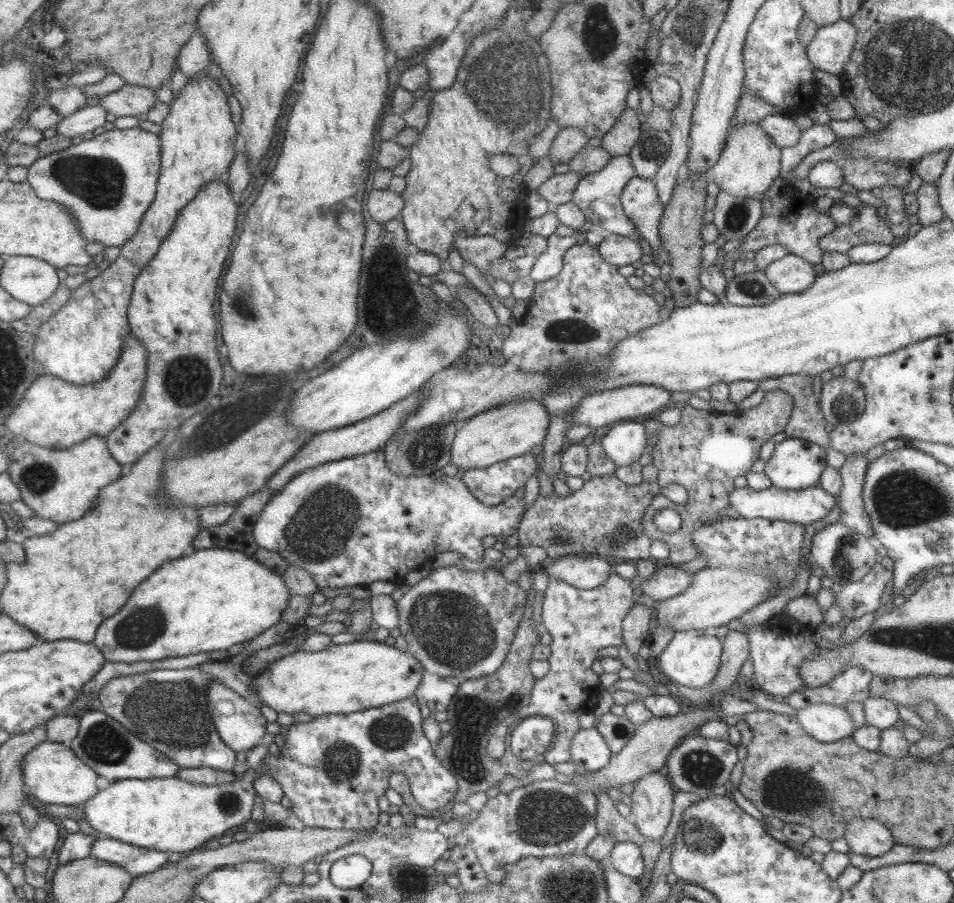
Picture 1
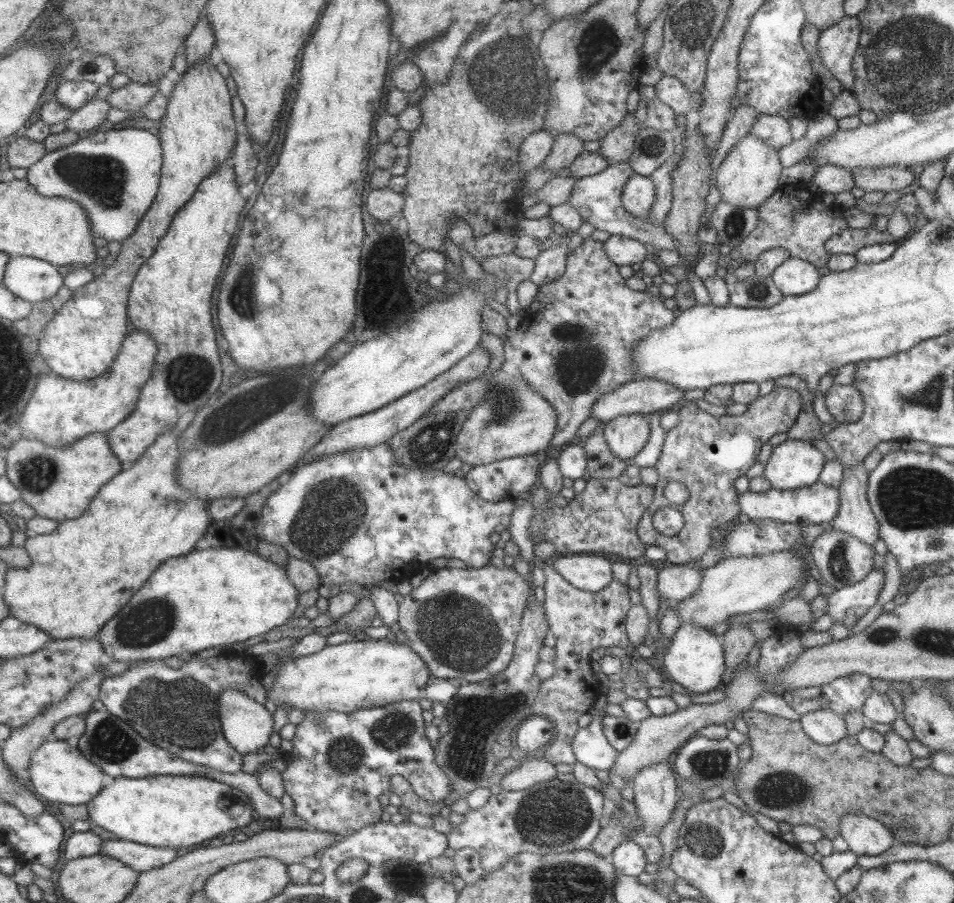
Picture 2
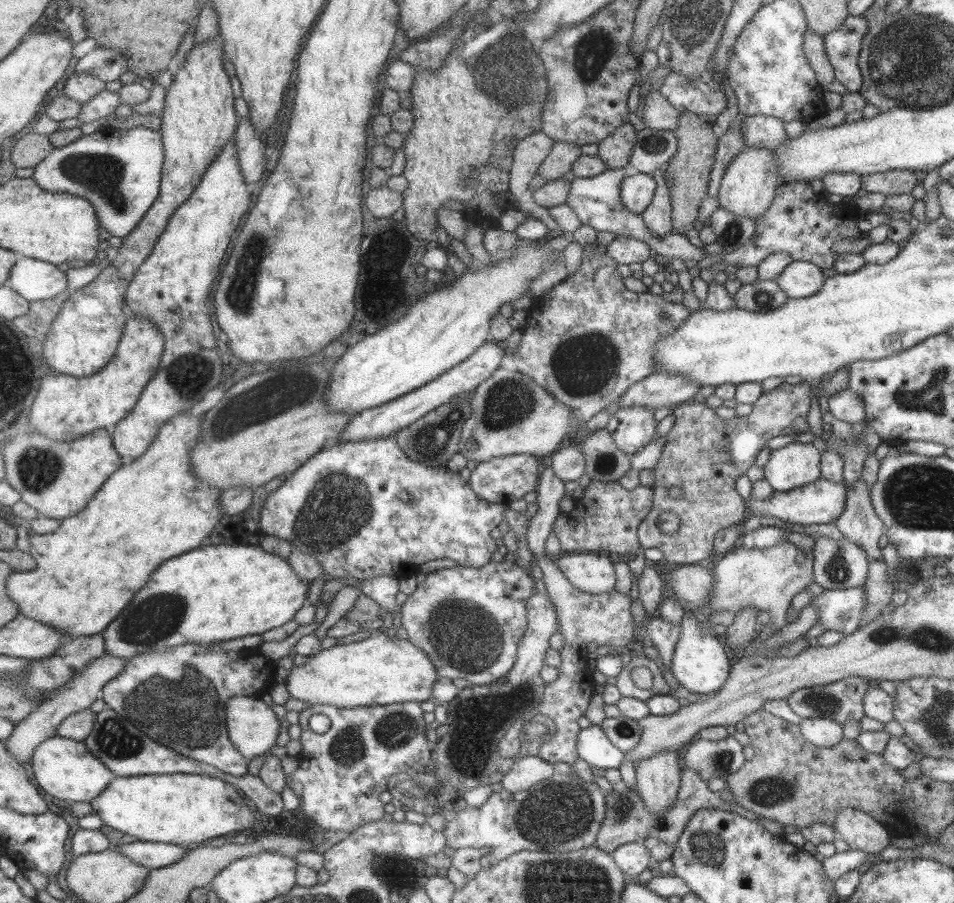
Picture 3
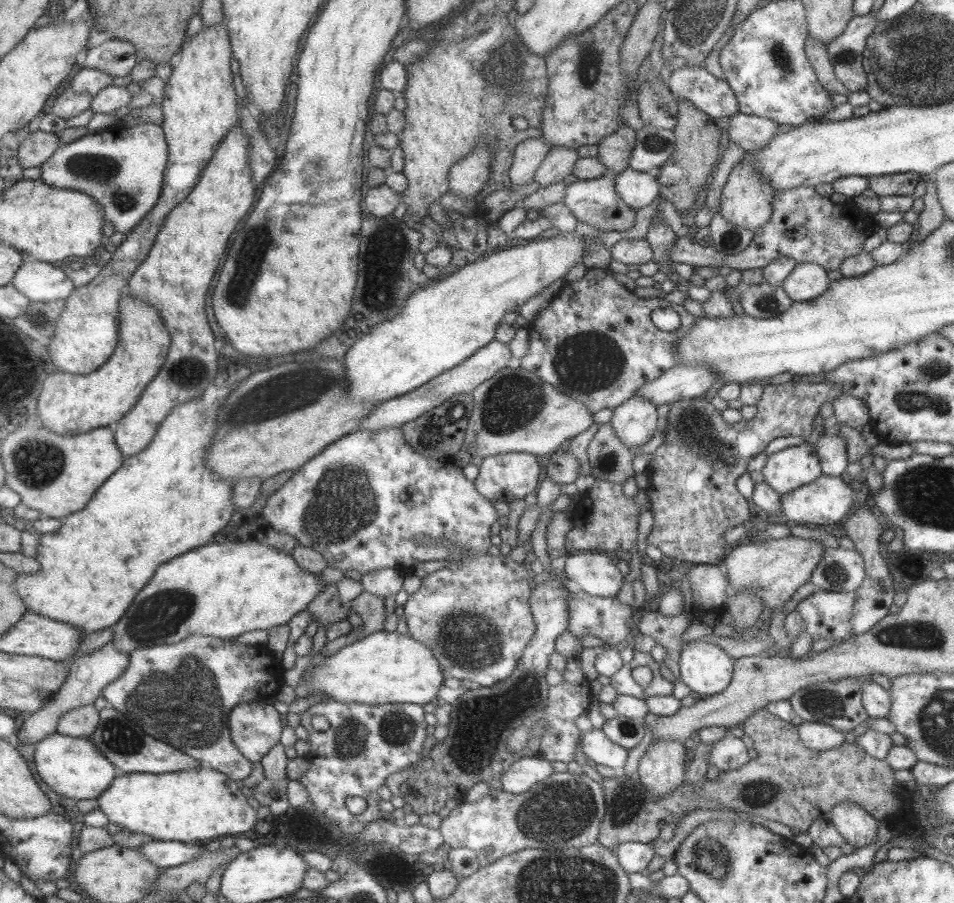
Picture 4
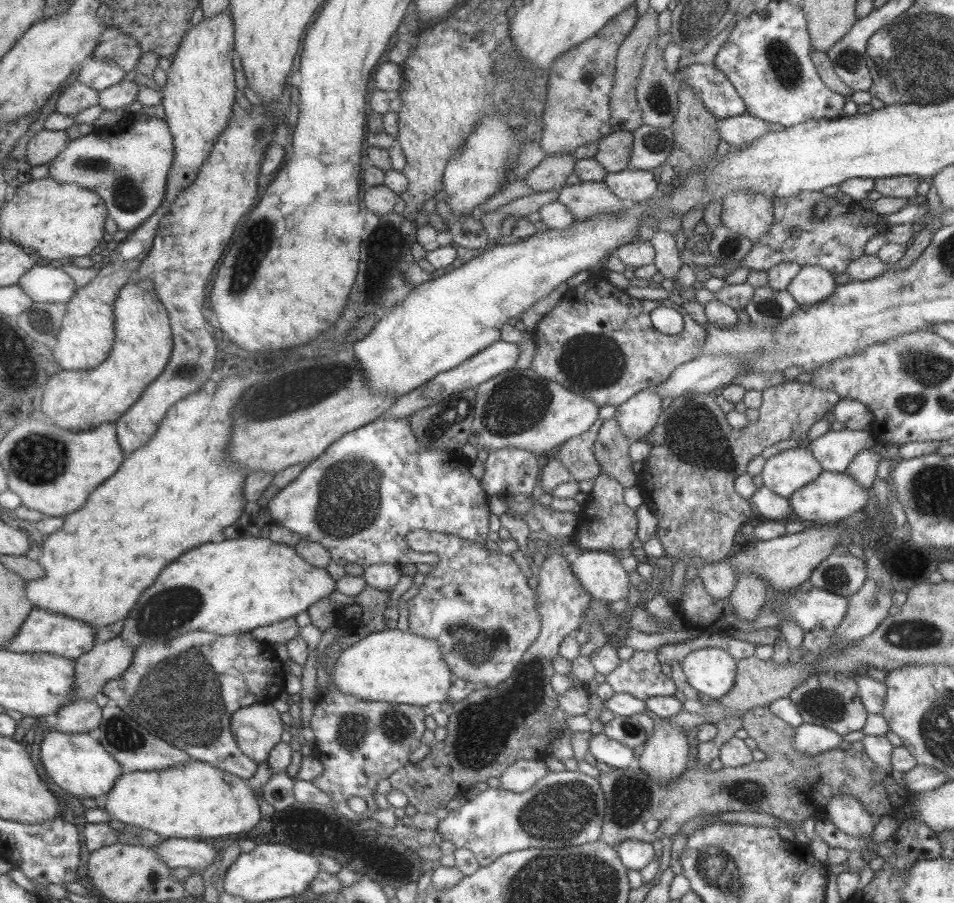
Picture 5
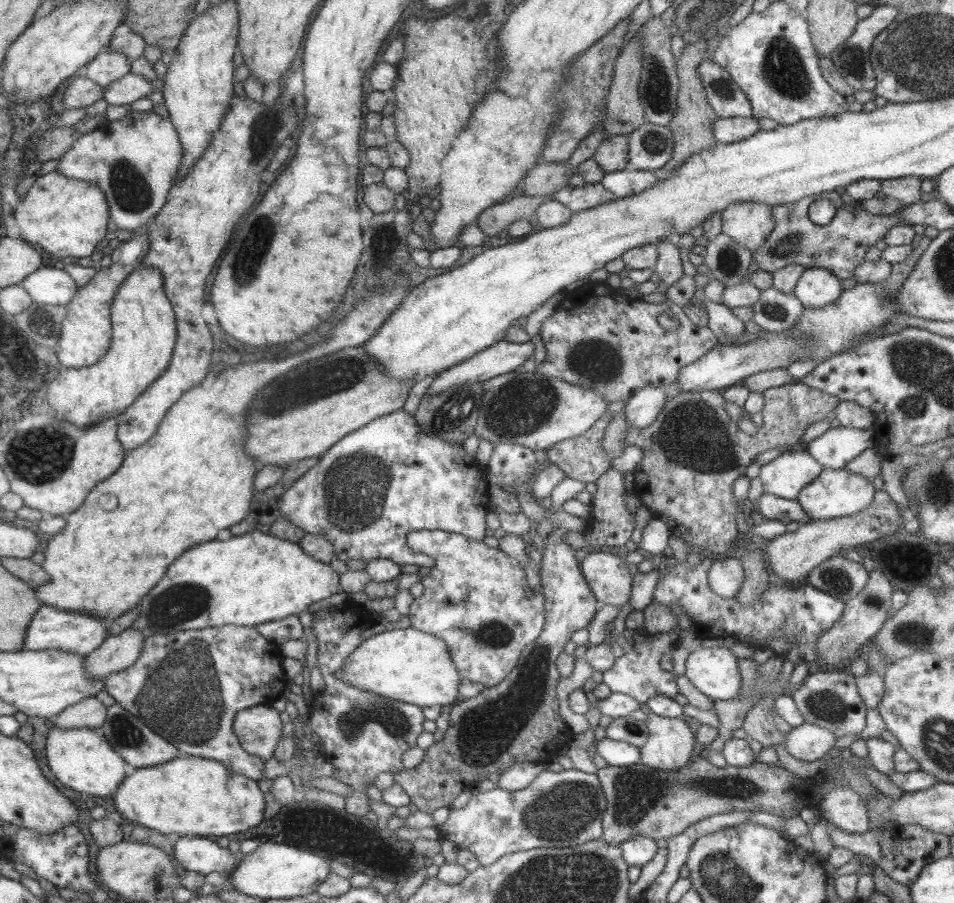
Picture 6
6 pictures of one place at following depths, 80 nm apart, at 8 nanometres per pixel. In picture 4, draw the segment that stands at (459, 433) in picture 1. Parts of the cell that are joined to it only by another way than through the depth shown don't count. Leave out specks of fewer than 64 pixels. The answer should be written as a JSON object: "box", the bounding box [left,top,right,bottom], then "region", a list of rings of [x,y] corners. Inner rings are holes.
{"box":[462,367,591,459],"region":[[[503,367],[496,370],[491,378],[478,384],[471,392],[473,406],[470,415],[465,421],[464,439],[462,449],[470,456],[480,456],[482,459],[494,454],[507,454],[508,452],[525,452],[535,456],[552,454],[576,434],[587,430],[591,426],[591,414],[584,404],[563,396],[550,384],[541,381],[537,375],[518,367],[512,370]]]}

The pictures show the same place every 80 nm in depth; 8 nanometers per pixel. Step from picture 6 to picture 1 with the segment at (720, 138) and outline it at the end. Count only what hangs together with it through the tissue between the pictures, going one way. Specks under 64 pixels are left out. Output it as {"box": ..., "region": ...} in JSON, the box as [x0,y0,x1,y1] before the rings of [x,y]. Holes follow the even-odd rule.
{"box":[758,112,801,149],"region":[[[781,112],[768,114],[758,123],[765,136],[779,149],[791,147],[801,139],[801,132],[795,125],[794,117],[783,115]]]}

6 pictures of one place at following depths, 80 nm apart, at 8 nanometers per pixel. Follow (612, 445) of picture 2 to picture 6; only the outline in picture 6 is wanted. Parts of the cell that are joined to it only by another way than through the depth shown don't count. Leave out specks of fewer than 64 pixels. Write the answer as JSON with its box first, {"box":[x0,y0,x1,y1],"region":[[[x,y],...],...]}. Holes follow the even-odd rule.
{"box":[622,386,665,429],"region":[[[644,386],[626,399],[622,413],[628,429],[647,428],[663,408],[665,386]]]}

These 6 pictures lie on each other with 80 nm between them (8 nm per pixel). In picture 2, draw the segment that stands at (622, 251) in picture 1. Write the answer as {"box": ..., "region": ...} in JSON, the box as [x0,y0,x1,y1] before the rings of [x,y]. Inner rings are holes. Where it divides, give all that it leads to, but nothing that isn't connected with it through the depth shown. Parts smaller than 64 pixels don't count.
{"box":[602,234,647,266],"region":[[[612,234],[602,242],[603,252],[617,266],[627,266],[641,262],[647,254],[645,245],[638,240]]]}

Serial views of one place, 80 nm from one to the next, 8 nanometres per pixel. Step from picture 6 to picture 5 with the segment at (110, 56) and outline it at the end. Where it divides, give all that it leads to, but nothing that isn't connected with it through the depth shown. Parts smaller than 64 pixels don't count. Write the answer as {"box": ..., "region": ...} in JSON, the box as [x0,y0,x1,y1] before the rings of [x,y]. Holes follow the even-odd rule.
{"box":[77,58,125,91],"region":[[[91,58],[81,66],[77,80],[97,91],[102,91],[121,82],[125,78],[125,73],[125,69],[117,63]]]}

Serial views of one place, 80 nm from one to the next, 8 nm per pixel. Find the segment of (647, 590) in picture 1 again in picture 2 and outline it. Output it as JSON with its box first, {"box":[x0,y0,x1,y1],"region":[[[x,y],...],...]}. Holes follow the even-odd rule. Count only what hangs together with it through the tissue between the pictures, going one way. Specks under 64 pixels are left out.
{"box":[656,564,701,603],"region":[[[695,564],[658,567],[656,589],[663,603],[687,598],[697,590],[701,568]]]}

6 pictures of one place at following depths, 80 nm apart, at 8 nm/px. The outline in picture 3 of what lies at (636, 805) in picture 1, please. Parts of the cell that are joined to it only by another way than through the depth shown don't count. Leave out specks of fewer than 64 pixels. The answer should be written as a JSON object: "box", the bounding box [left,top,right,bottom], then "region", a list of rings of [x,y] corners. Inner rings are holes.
{"box":[635,749,682,816],"region":[[[677,749],[658,752],[643,758],[635,769],[635,789],[654,816],[666,812],[676,800],[682,772],[678,752]]]}

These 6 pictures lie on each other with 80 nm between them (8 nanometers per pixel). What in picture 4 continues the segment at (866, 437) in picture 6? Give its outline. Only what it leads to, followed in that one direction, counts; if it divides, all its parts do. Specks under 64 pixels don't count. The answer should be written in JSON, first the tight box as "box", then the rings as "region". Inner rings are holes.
{"box":[813,430,847,477],"region":[[[834,430],[821,434],[813,443],[820,464],[820,471],[829,477],[844,475],[847,457],[845,457],[845,441]]]}

